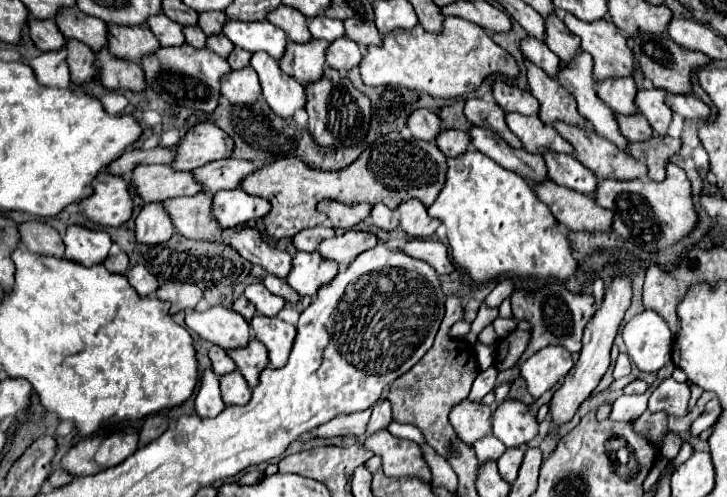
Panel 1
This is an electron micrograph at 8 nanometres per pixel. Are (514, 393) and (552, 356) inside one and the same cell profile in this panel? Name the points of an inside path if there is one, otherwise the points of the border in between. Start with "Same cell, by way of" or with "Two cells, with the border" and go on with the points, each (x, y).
Two cells, with the border (521, 376), (526, 380), (528, 392), (537, 399)

